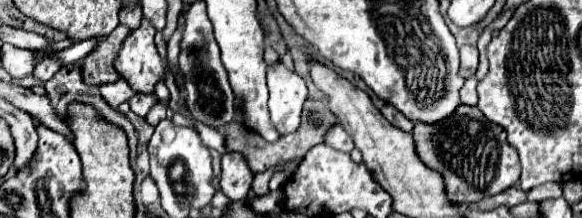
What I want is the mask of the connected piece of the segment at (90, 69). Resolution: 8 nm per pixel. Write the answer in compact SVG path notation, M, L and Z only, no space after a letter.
M119 24L107 38L99 42L99 46L81 62L83 76L87 84L109 84L119 80L119 72L113 66L115 54L119 54L119 46L123 46L127 34L131 30Z

